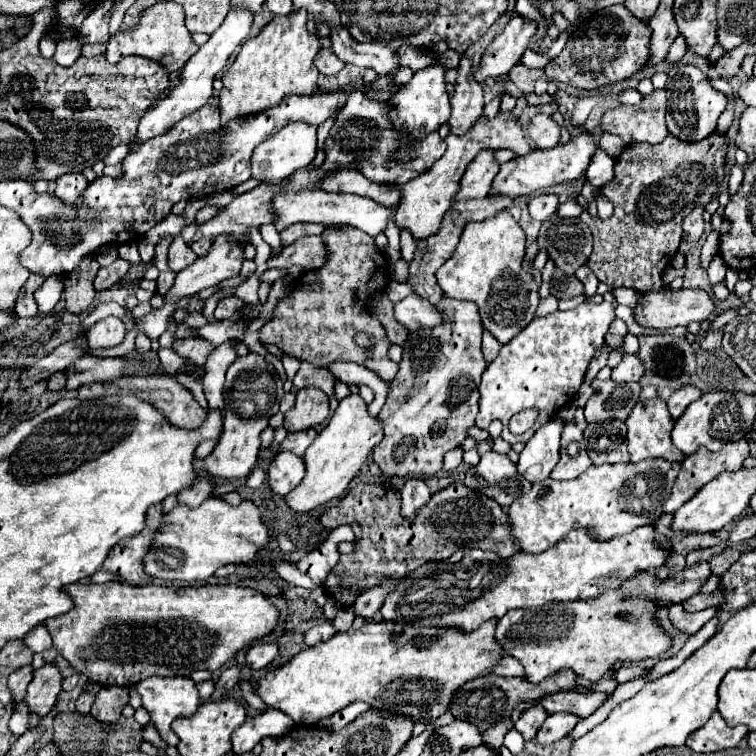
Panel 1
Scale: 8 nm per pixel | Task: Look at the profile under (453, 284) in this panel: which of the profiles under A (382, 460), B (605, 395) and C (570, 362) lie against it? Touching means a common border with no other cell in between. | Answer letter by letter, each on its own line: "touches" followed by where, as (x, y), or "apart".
A: touches (472, 302)
B: apart
C: touches (519, 332)

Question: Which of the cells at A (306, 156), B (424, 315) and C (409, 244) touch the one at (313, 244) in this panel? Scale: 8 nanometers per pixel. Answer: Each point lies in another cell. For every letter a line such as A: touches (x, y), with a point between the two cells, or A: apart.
A: apart
B: apart
C: apart

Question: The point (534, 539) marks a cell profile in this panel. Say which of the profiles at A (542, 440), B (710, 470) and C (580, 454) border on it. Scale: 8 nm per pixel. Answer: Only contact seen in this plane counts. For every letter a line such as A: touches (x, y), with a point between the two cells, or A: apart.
A: touches (541, 481)
B: touches (671, 488)
C: touches (569, 479)

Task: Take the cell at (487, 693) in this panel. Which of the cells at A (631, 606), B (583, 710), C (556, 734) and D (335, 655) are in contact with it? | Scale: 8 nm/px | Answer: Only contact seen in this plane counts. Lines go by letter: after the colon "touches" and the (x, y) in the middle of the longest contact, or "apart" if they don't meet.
A: touches (552, 675)
B: touches (560, 691)
C: apart
D: touches (463, 686)

